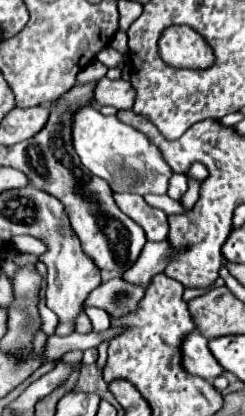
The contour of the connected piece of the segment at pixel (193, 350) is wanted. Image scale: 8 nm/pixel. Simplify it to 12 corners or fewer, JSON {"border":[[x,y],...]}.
{"border":[[198,331],[184,339],[182,359],[192,375],[214,381],[222,365]]}

